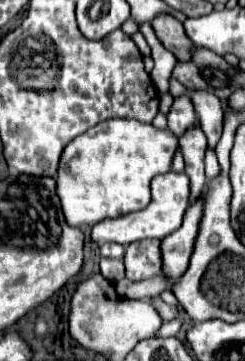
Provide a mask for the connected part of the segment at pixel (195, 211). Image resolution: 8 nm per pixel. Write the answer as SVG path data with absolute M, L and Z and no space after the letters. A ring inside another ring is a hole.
M198 199L196 203L188 207L188 213L184 213L182 227L176 229L176 233L170 233L168 237L164 237L164 241L160 243L160 251L162 251L162 273L160 275L170 281L168 289L188 269L200 217L202 217L202 199Z

